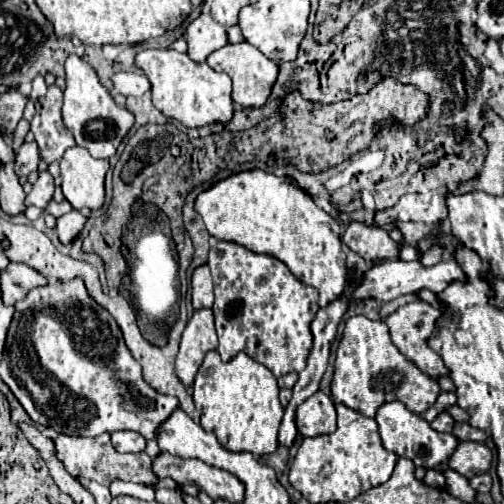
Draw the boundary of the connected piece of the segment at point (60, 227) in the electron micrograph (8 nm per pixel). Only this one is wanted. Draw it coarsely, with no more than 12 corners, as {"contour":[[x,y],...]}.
{"contour":[[79,210],[57,218],[61,244],[81,234],[85,216]]}

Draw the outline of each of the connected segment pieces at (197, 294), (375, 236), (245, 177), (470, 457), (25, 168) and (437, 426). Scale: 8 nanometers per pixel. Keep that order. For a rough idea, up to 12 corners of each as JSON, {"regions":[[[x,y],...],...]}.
{"regions":[[[199,266],[191,278],[195,310],[213,306],[209,266]],[[351,222],[343,242],[363,260],[399,260],[381,226]],[[289,178],[199,194],[207,232],[281,260],[321,308],[347,286],[341,226]],[[461,442],[449,468],[473,478],[491,468],[493,452]],[[23,142],[15,160],[17,176],[37,170],[37,142]],[[447,412],[433,420],[433,430],[451,432],[455,420]]]}

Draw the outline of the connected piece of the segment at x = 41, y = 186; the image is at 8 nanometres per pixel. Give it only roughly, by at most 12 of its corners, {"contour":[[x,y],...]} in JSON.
{"contour":[[39,172],[25,204],[43,210],[53,198],[53,176]]}

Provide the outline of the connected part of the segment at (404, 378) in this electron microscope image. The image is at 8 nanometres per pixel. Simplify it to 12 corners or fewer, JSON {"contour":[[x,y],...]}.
{"contour":[[347,320],[333,402],[369,418],[435,404],[439,384],[395,348],[385,322]]}

